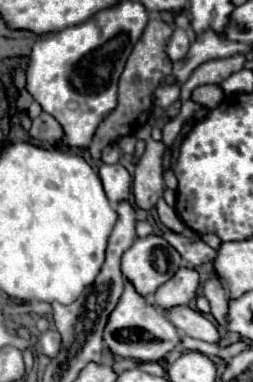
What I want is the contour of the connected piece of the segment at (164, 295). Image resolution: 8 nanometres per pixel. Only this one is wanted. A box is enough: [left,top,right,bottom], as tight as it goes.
[153,267,199,309]

